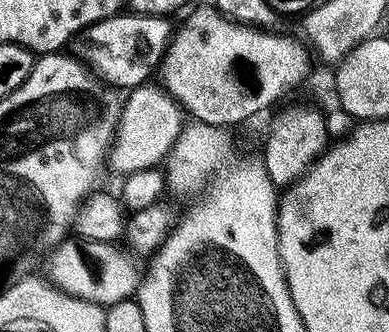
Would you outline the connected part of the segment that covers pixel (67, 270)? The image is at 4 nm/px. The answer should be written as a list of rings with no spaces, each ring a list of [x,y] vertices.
[[[67,238],[59,242],[55,248],[45,257],[44,268],[46,264],[45,279],[53,284],[64,294],[75,296],[81,300],[87,300],[93,304],[101,304],[109,306],[120,302],[121,300],[131,299],[137,293],[140,283],[140,268],[136,263],[135,257],[129,251],[118,249],[117,243],[111,242],[105,244],[104,242],[96,242],[95,240],[84,240],[81,238]]]

